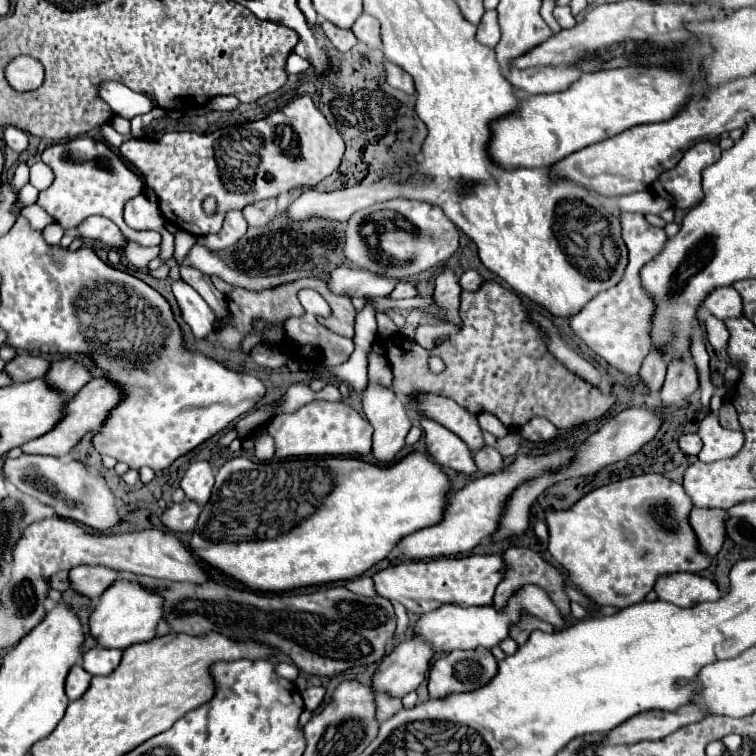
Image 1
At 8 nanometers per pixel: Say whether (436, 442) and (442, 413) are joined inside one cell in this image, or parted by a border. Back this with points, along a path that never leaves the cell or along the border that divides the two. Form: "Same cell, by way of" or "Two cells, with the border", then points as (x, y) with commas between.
Two cells, with the border (422, 414), (444, 425), (449, 431), (458, 436)

